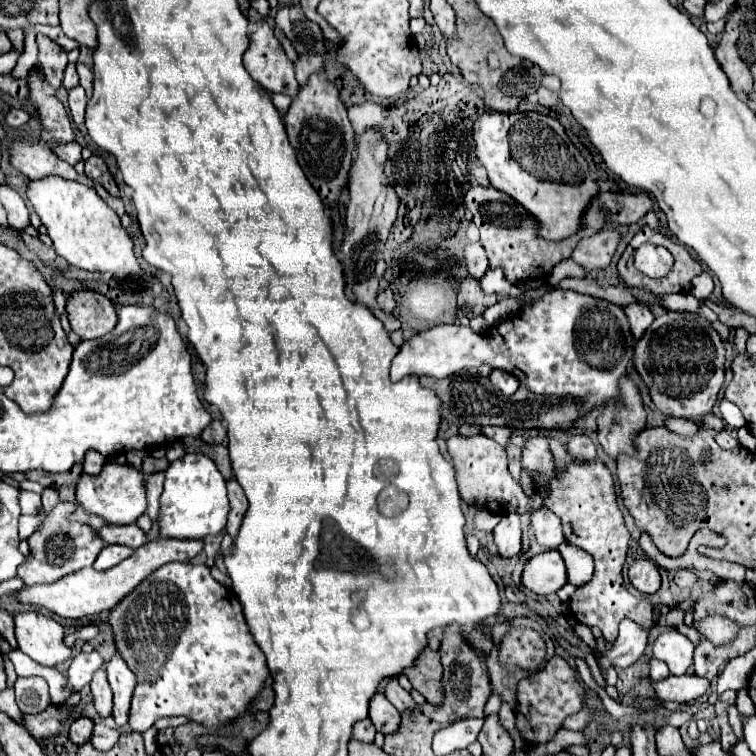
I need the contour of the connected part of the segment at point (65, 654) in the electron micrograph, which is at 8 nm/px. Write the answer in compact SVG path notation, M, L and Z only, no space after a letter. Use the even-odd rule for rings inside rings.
M19 612L15 636L19 650L43 666L57 666L71 656L63 644L63 626L43 612Z

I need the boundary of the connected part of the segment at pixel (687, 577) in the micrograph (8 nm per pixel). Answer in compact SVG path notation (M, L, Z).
M679 570L675 574L675 584L677 586L697 586L697 584L701 584L701 580L691 570Z

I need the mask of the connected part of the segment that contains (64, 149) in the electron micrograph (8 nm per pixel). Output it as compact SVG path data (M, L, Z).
M71 142L71 144L59 144L55 146L55 154L59 158L63 158L65 162L69 162L71 166L75 166L77 162L81 162L81 146L77 142Z

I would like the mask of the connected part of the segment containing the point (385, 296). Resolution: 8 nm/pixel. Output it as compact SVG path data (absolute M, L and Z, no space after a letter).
M387 288L387 290L383 290L383 292L379 292L379 296L377 296L377 302L379 302L379 306L381 306L381 310L383 312L387 312L387 314L393 314L393 310L395 310L395 298L393 298L393 292Z

